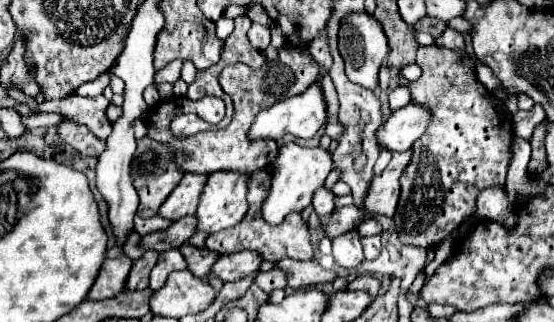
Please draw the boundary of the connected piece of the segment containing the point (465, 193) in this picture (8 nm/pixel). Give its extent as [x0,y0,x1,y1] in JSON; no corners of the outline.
[394,44,512,248]

